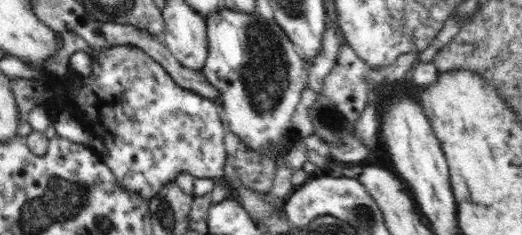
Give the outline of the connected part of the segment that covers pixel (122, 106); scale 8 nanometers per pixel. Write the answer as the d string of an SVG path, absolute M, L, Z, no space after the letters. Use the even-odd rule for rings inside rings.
M131 45L103 48L98 58L92 59L90 75L83 76L71 69L66 75L54 76L47 87L50 107L66 110L90 129L93 141L103 143L103 161L116 175L118 183L132 193L152 199L184 171L198 179L222 179L227 162L226 132L217 106L210 99L176 84L164 67L140 48Z

